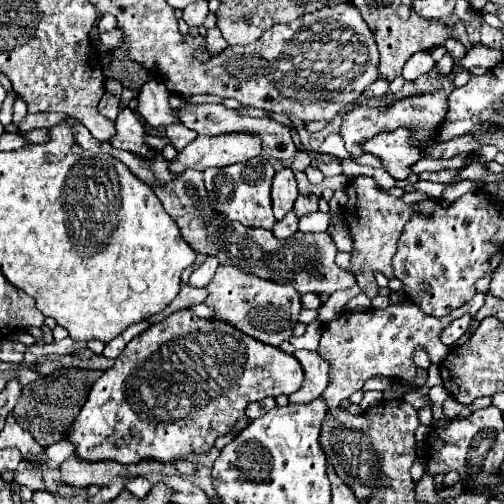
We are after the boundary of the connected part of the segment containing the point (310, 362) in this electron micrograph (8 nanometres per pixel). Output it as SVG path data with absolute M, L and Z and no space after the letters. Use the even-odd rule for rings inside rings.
M295 351L293 353L305 371L305 383L299 391L289 395L289 403L311 403L317 399L329 383L329 361L319 355L319 351Z

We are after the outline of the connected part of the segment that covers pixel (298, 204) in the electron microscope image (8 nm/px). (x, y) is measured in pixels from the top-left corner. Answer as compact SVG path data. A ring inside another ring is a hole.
M299 195L297 201L295 201L295 213L299 217L303 215L309 215L311 211L317 211L317 203L319 203L319 197L317 195Z

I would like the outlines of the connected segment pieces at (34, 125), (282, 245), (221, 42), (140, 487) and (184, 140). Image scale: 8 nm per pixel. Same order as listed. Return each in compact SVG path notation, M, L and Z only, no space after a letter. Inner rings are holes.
M37 113L37 115L27 115L19 125L11 123L5 127L5 131L9 133L17 133L17 131L31 131L31 129L49 129L57 123L61 123L61 119L65 119L67 115L61 113Z
M85 129L85 149L93 151L93 153L109 153L109 155L117 157L139 179L143 179L155 191L155 195L161 199L165 211L169 211L169 215L173 215L177 219L181 233L185 235L185 239L189 241L189 245L197 253L217 255L221 263L233 263L235 267L241 267L243 271L249 271L253 275L271 279L271 281L281 283L281 285L291 285L299 293L331 295L335 291L351 289L357 285L351 271L337 267L337 263L335 263L337 245L333 243L329 233L301 233L301 231L297 231L297 235L293 235L289 239L277 239L267 229L245 227L245 225L229 221L225 215L213 211L209 205L207 189L203 185L201 171L185 169L183 173L175 175L173 181L165 183L165 187L163 187L163 185L159 185L159 181L153 173L155 157L147 159L141 155L133 155L131 151L125 151L125 149L115 149L109 143L99 143L87 129ZM315 271L317 271L317 275L315 275Z
M217 27L207 31L207 47L209 47L211 53L223 51L227 47L227 43L225 43L225 39L223 39L223 35L221 35L221 31Z
M127 477L127 481L127 489L137 497L145 497L145 493L149 493L151 489L151 483L145 477Z
M173 125L171 129L167 129L167 139L169 139L169 143L177 151L181 151L183 147L187 147L195 137L197 137L197 133L191 131L191 129L187 129L185 125Z

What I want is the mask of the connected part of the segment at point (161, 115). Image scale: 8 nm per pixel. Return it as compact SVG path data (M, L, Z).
M159 79L147 81L137 97L137 113L151 125L151 127L169 127L173 123L181 123L177 117L177 111L173 111L167 103L169 91L165 85L159 83Z

